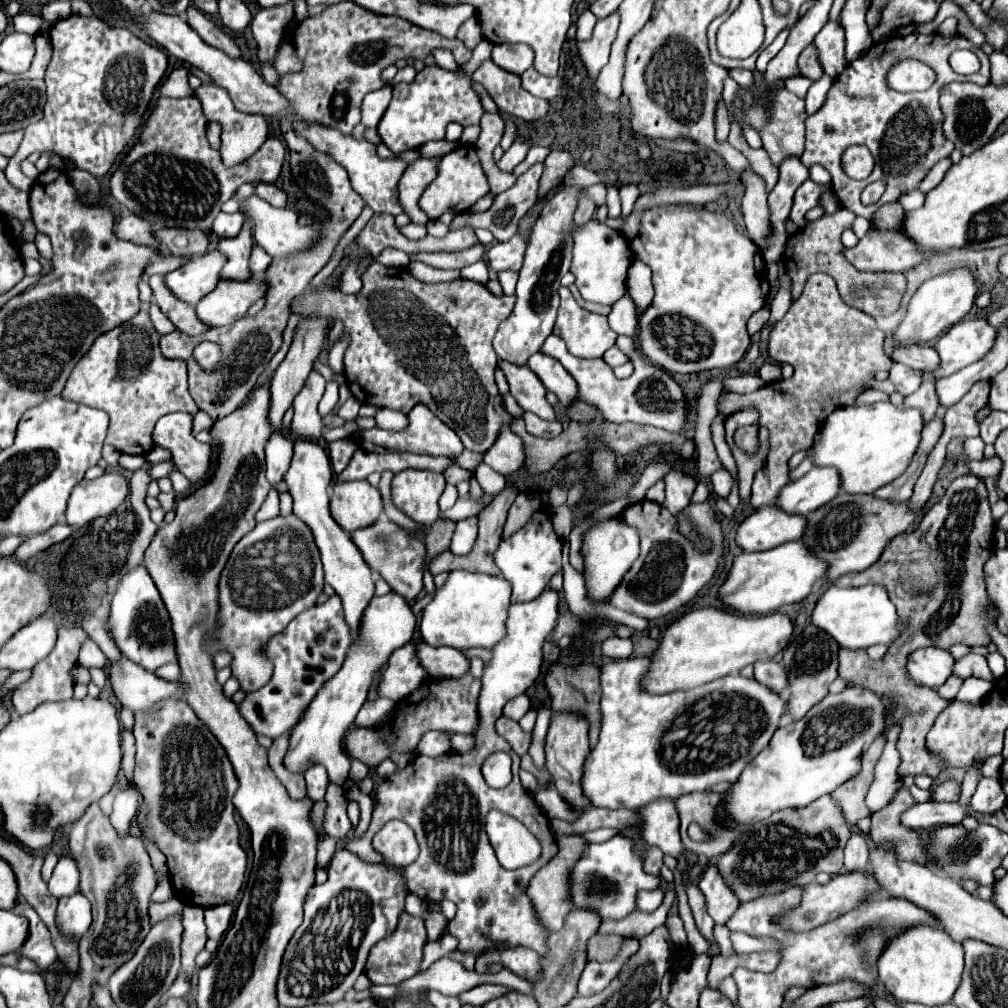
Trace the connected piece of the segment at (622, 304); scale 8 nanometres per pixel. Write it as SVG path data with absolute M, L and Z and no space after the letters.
M625 292L623 298L619 298L611 306L607 320L609 320L609 326L617 334L629 334L629 336L635 334L635 330L637 330L637 308L635 308L635 302L629 296L629 292Z

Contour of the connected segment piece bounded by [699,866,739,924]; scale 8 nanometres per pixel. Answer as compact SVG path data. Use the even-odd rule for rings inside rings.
M709 866L703 872L699 888L707 900L707 914L715 920L715 924L725 924L739 908L739 900L733 892L729 892L729 886L721 880L721 876L717 876L715 866Z

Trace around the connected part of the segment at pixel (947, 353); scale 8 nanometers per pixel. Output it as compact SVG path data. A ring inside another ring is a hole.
M969 318L951 326L933 346L941 358L933 378L939 380L951 376L967 364L977 362L993 346L995 334L997 330L991 328L985 318Z

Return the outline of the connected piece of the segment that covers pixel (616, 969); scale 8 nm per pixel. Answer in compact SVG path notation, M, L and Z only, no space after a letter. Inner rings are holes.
M625 938L619 952L611 960L589 960L579 980L579 994L593 996L599 994L627 964L627 960L639 950L639 942L635 938Z

